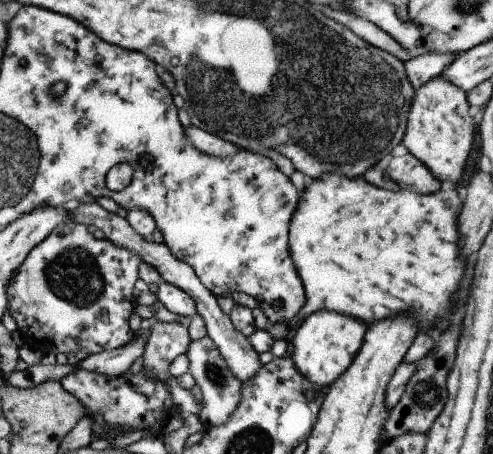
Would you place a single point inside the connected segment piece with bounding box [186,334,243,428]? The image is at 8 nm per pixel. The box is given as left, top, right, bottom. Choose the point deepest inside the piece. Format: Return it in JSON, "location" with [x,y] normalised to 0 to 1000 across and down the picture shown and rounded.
{"location":[450,859]}

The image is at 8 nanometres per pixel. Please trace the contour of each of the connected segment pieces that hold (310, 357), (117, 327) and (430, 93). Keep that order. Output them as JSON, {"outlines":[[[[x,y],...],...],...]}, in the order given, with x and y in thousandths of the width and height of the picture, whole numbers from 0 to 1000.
{"outlines":[[[[667,683],[639,685],[615,705],[592,747],[594,773],[590,789],[598,793],[602,815],[623,828],[623,837],[655,861],[680,837],[700,824],[700,815],[726,780],[742,740],[742,718],[724,700],[696,696],[688,687]]],[[[126,493],[61,555],[26,608],[20,696],[43,731],[124,753],[140,775],[152,767],[187,782],[254,767],[278,736],[262,722],[262,705],[280,674],[270,639],[290,575],[262,546],[193,524],[172,493]]],[[[899,163],[874,172],[870,181],[840,198],[813,315],[830,339],[854,361],[862,361],[892,401],[913,396],[925,410],[943,374],[943,357],[955,335],[968,278],[947,249],[951,233],[945,205],[935,194],[911,185],[895,167]]]]}

